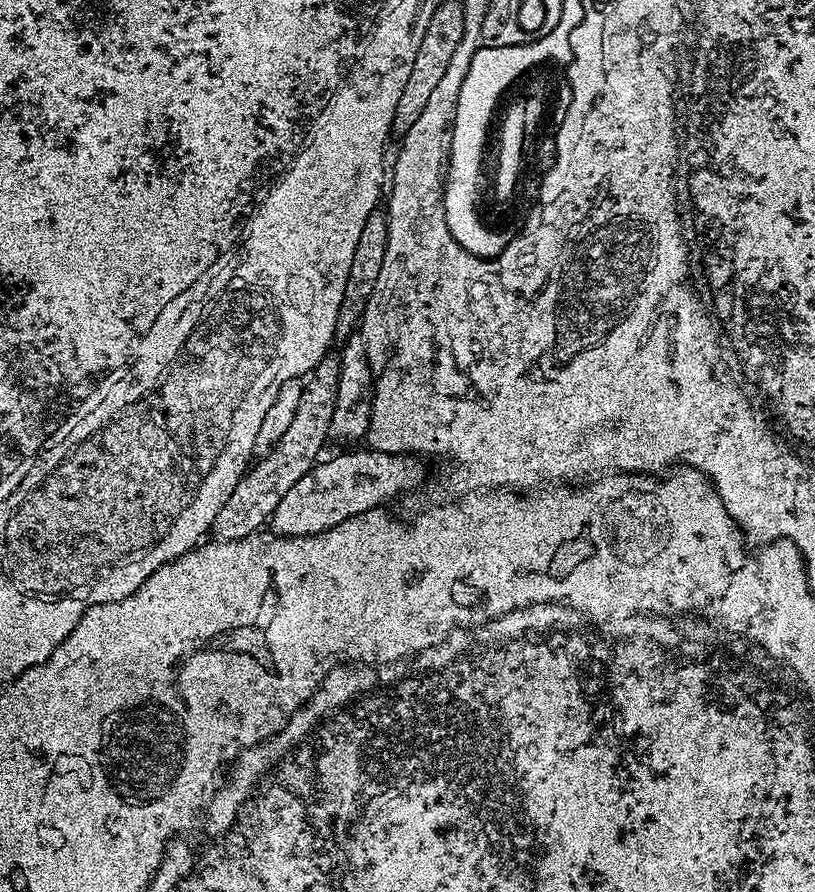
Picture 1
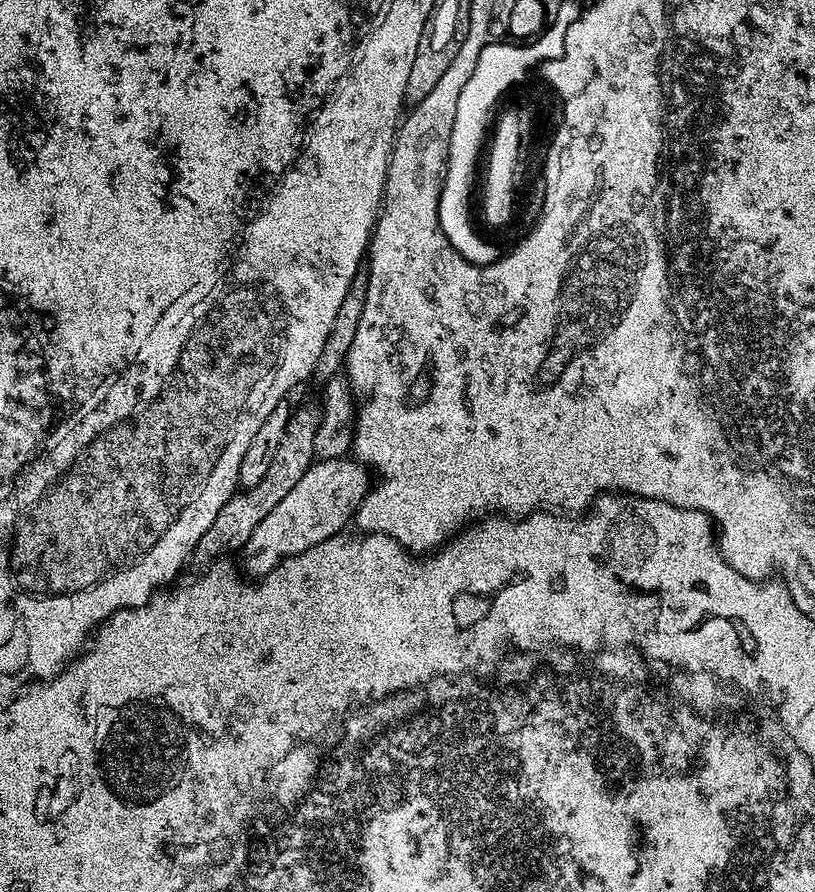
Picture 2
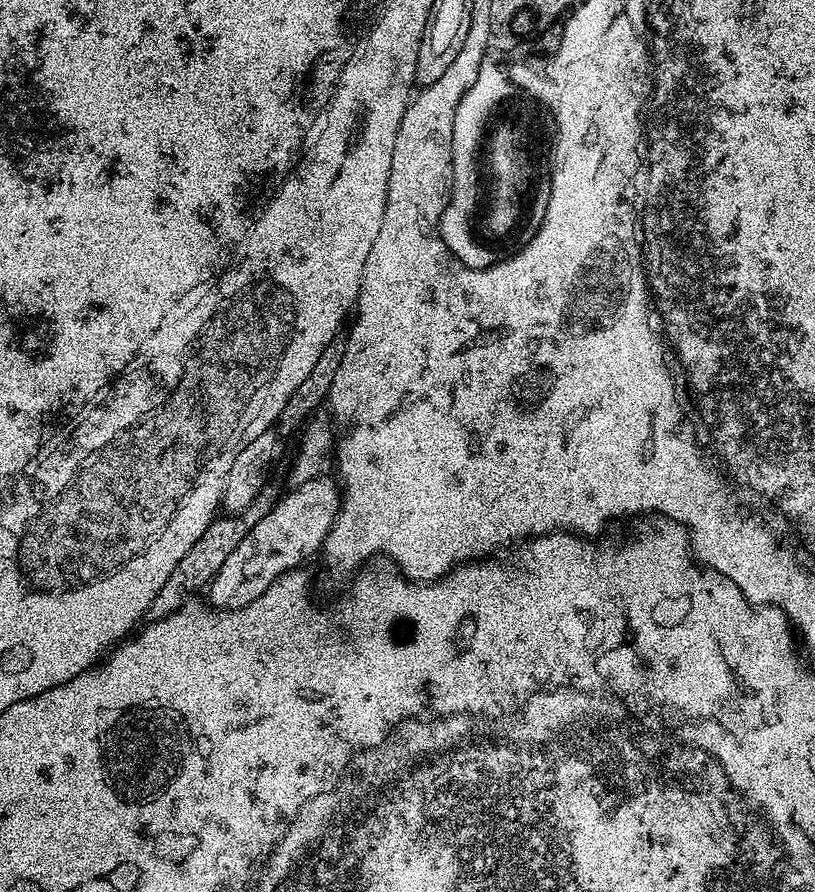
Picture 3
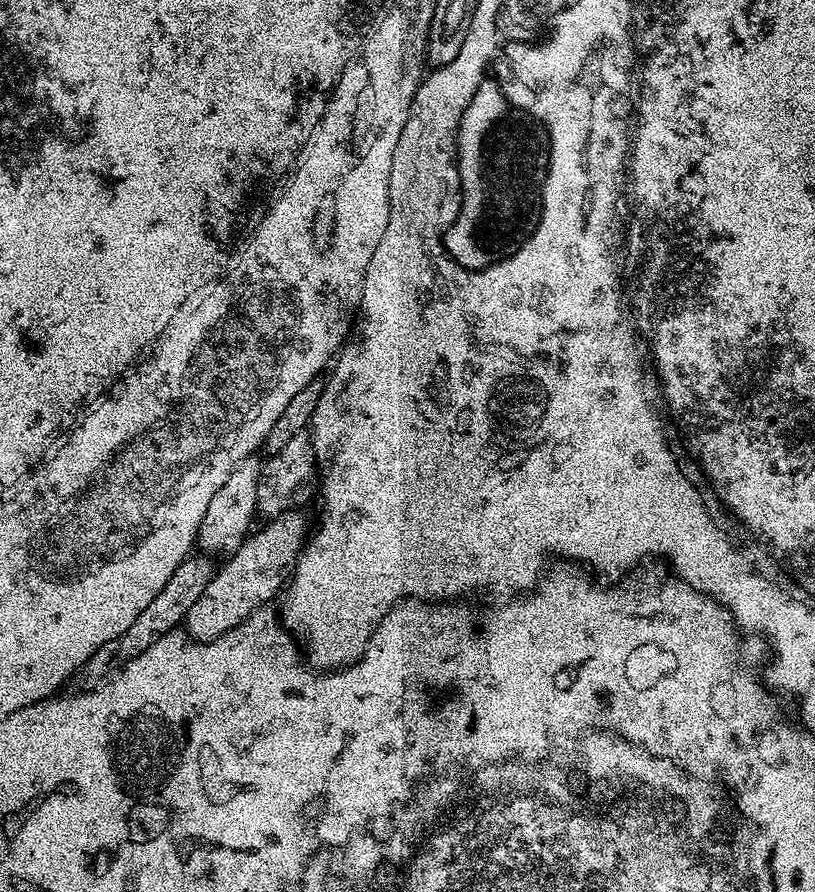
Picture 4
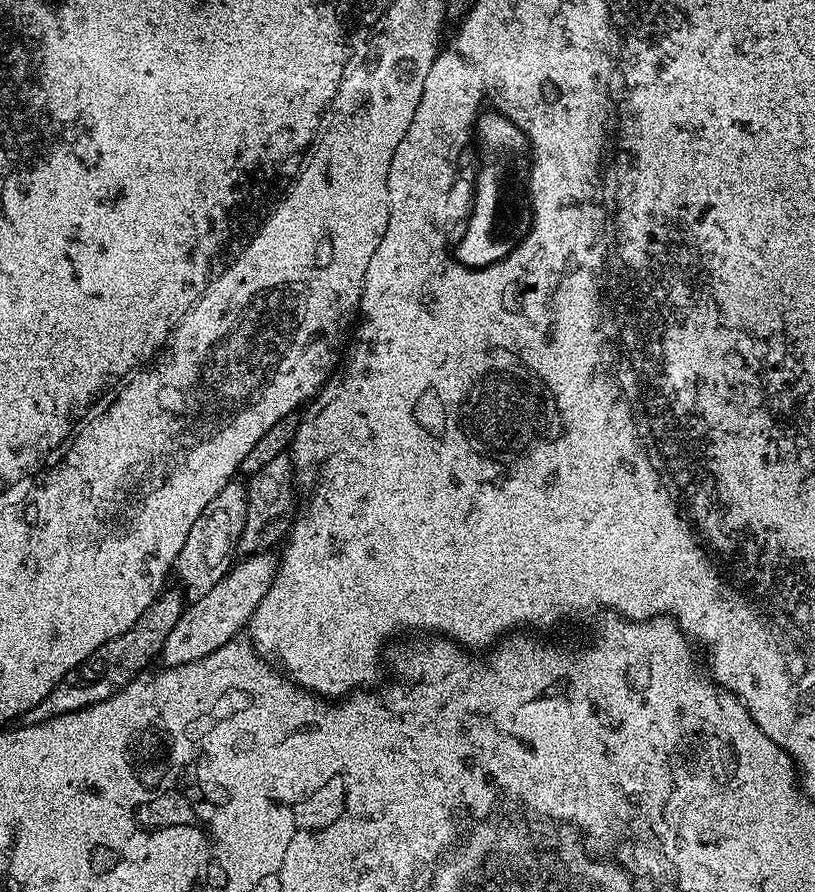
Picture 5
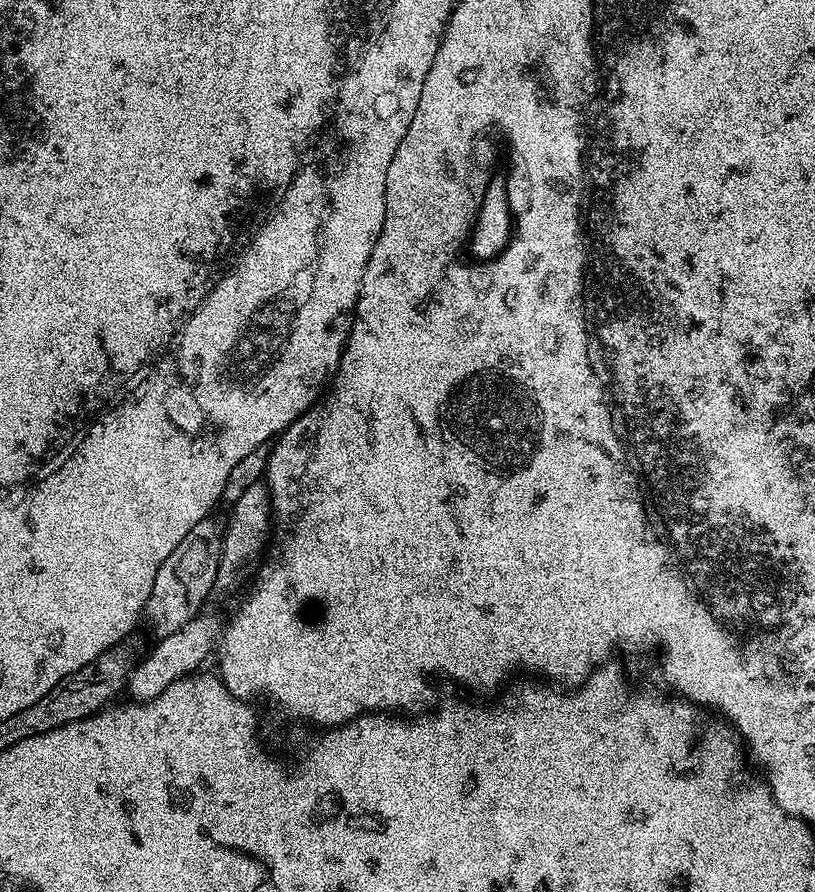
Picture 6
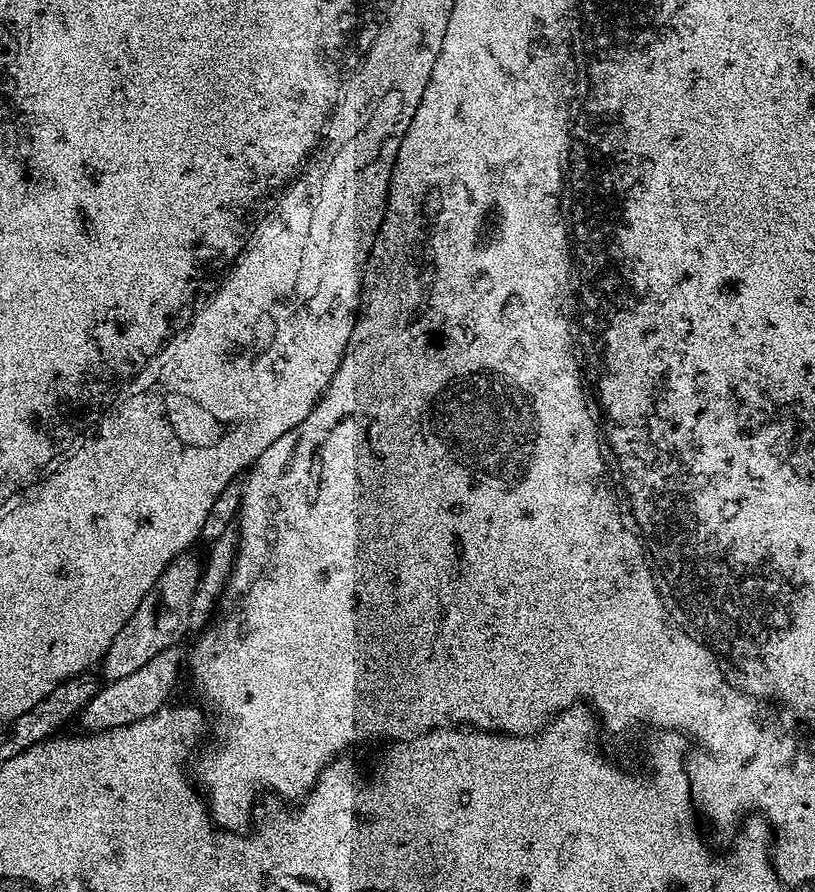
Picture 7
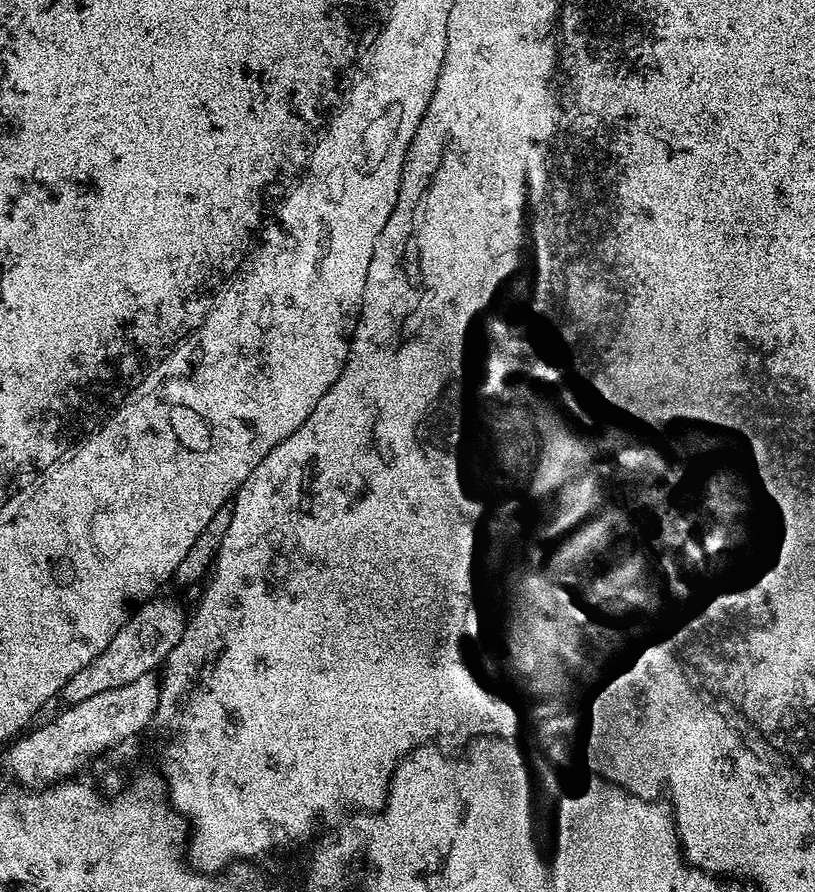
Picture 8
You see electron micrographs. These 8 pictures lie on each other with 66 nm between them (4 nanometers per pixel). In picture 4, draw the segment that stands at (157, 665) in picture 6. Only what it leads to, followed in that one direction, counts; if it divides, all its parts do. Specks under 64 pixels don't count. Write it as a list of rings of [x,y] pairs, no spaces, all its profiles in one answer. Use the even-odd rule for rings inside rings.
[[[289,510],[269,519],[261,532],[253,531],[245,536],[242,546],[225,559],[228,561],[224,565],[215,569],[206,590],[202,590],[198,602],[190,606],[190,614],[184,620],[183,627],[191,639],[203,642],[218,638],[272,602],[268,600],[281,595],[290,576],[289,569],[304,551],[310,535],[310,520],[308,524],[307,518],[296,511]]]

